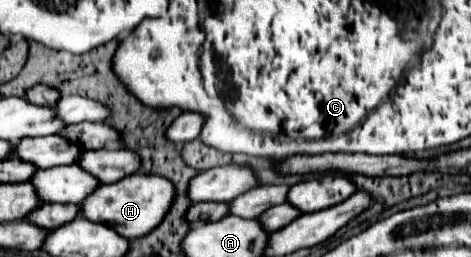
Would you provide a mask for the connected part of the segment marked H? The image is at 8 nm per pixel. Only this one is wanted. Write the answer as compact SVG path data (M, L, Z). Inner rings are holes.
M133 174L113 184L101 184L87 198L87 202L81 204L81 216L99 224L113 226L117 234L133 240L155 230L167 216L173 200L175 200L175 186L167 178L153 174Z

